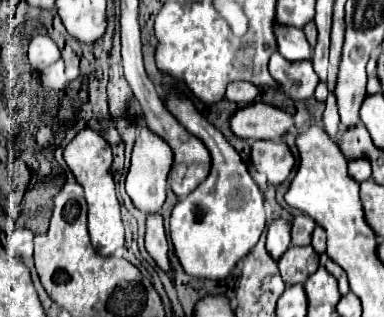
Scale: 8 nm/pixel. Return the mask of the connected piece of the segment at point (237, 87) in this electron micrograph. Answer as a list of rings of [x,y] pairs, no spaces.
[[[232,82],[228,84],[226,98],[236,102],[236,104],[250,104],[258,94],[258,88],[250,82]]]

